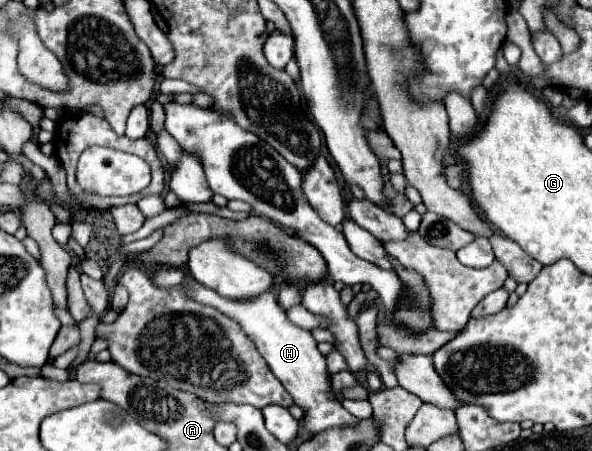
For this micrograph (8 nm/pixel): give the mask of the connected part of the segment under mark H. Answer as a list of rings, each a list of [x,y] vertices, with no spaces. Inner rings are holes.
[[[159,267],[157,273],[153,275],[153,283],[161,289],[187,285],[187,289],[191,291],[191,297],[195,297],[195,301],[201,301],[205,305],[219,309],[221,313],[227,313],[229,317],[235,317],[235,321],[239,321],[241,329],[253,339],[253,343],[257,345],[263,359],[269,363],[273,375],[289,391],[289,395],[293,397],[293,403],[303,409],[305,431],[309,431],[311,435],[317,435],[317,433],[323,433],[323,431],[335,429],[335,427],[359,425],[359,419],[353,417],[341,405],[341,401],[335,397],[331,383],[329,383],[327,363],[325,363],[325,357],[317,349],[317,341],[311,337],[309,331],[287,321],[287,315],[275,301],[273,293],[265,293],[263,297],[257,297],[257,301],[227,301],[225,297],[219,297],[213,289],[207,289],[207,287],[199,285],[197,281],[191,281],[189,273],[185,273],[181,269],[173,269],[173,267]]]

